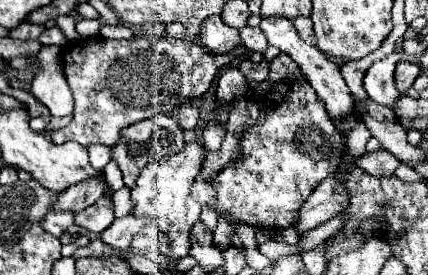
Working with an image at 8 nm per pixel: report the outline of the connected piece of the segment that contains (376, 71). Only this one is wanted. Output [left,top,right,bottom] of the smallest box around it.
[363,55,401,109]

